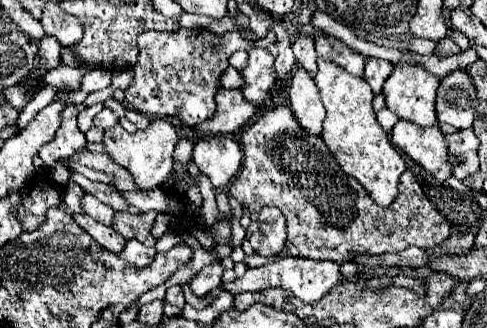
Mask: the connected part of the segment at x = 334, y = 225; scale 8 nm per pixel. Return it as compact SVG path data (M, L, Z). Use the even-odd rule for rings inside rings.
M279 105L263 113L243 131L241 145L243 165L229 193L241 205L249 207L253 221L257 221L265 205L275 205L283 211L289 221L289 239L283 257L345 263L357 253L399 253L411 245L427 251L451 235L447 221L435 211L411 171L403 173L395 201L389 207L379 207L355 177L339 169L323 137L307 135L299 127L289 105Z

